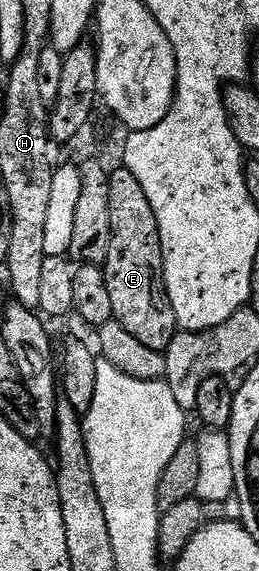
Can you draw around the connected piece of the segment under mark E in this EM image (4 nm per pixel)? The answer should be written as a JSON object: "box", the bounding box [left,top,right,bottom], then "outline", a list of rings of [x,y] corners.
{"box":[103,165,178,351],"outline":[[[124,165],[118,166],[109,177],[111,189],[111,253],[103,265],[107,277],[107,290],[111,293],[111,309],[113,318],[131,337],[136,337],[142,345],[156,351],[166,351],[178,333],[175,309],[171,309],[171,297],[167,293],[165,274],[163,273],[163,249],[159,241],[159,225],[155,221],[155,213],[151,213],[151,201],[147,201],[147,193],[143,193],[143,185]]]}

